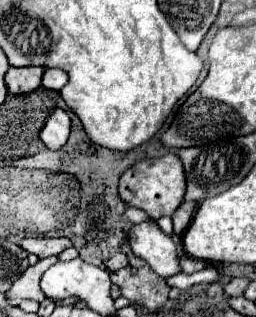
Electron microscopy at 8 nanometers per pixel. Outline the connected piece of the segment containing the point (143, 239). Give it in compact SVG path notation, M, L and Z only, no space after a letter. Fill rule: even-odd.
M142 221L130 229L128 235L132 253L152 267L160 277L172 277L180 273L178 253L174 241L164 235L156 221Z

